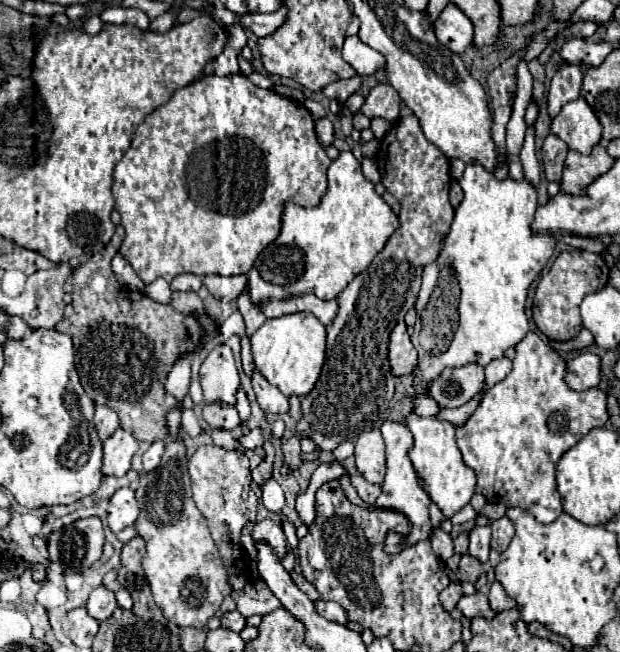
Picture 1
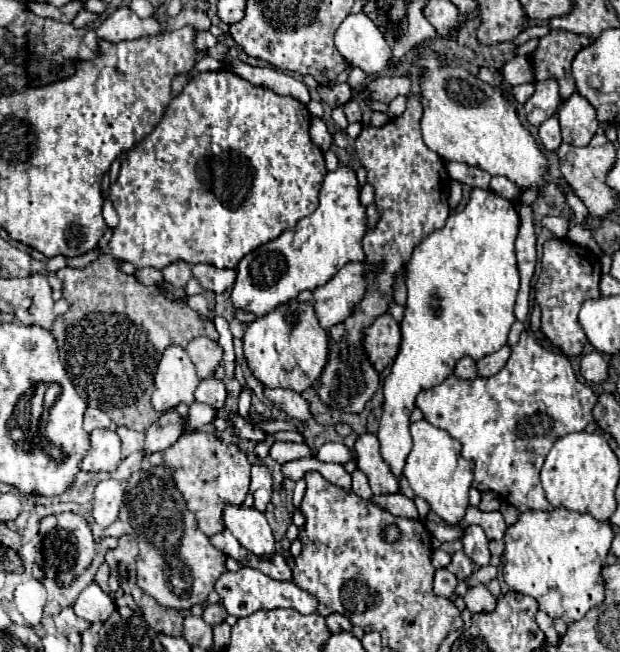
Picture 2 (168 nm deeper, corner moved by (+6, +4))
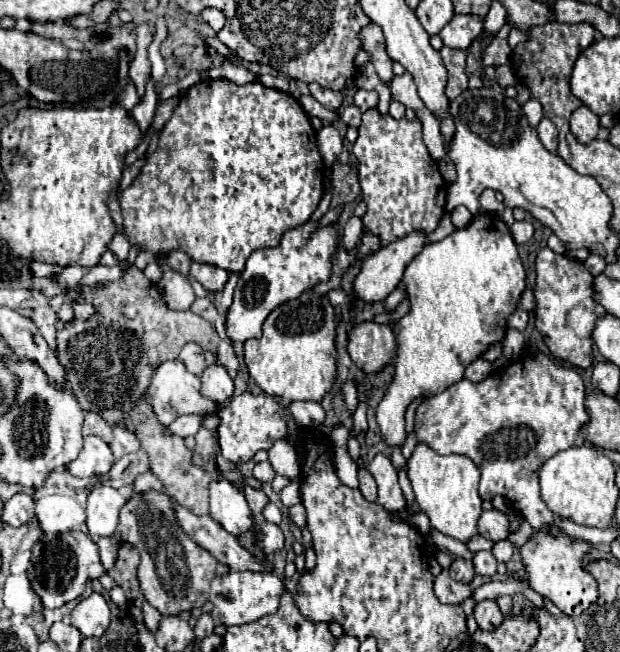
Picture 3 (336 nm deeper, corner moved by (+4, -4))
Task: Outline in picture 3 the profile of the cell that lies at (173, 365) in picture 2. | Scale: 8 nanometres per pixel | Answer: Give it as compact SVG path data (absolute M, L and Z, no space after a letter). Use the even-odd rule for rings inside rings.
M166 360L158 366L152 384L148 388L148 398L152 404L152 410L158 418L160 424L168 426L172 424L176 418L184 416L184 414L198 414L198 416L208 416L208 414L216 414L218 412L218 404L212 400L204 400L204 396L200 396L200 378L194 376L192 372L188 372L188 368L184 366L182 360Z

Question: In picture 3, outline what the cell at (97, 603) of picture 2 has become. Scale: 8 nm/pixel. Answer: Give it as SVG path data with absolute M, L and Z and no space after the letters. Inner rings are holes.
M92 592L84 598L70 616L72 626L76 626L84 636L102 636L110 624L110 608L102 594Z

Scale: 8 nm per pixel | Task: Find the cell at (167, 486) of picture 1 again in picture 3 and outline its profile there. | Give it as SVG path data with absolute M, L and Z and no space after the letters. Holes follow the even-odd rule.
M136 492L120 510L114 538L140 550L138 580L150 606L164 616L178 616L184 610L202 608L208 602L210 582L216 576L216 558L200 548L178 524L174 504L166 492Z

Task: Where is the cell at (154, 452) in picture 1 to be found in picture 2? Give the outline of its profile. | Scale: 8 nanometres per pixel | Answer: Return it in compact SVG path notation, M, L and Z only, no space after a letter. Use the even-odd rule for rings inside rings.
M176 410L164 412L164 414L146 430L144 452L146 452L146 454L154 454L154 452L166 450L170 444L174 444L174 442L180 438L182 432L184 432L182 416L180 416Z

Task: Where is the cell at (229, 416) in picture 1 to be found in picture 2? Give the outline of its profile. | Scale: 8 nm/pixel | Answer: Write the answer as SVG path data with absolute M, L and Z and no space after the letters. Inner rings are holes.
M212 376L212 378L206 378L198 384L194 396L196 396L196 402L204 402L204 404L210 404L212 408L220 410L226 400L226 386L222 380Z

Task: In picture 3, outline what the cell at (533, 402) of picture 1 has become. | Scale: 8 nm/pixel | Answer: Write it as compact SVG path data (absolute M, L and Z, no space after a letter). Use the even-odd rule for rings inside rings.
M532 350L522 360L508 364L504 370L494 372L486 380L472 384L462 378L440 394L426 398L416 408L416 438L418 442L426 442L440 454L462 454L472 458L482 472L480 480L480 498L492 500L494 496L504 496L514 510L530 522L534 530L540 530L554 522L552 510L542 502L538 488L538 470L540 466L552 458L556 452L562 452L574 446L582 426L588 424L590 416L586 412L586 390L582 378L572 370L554 364L546 354Z

